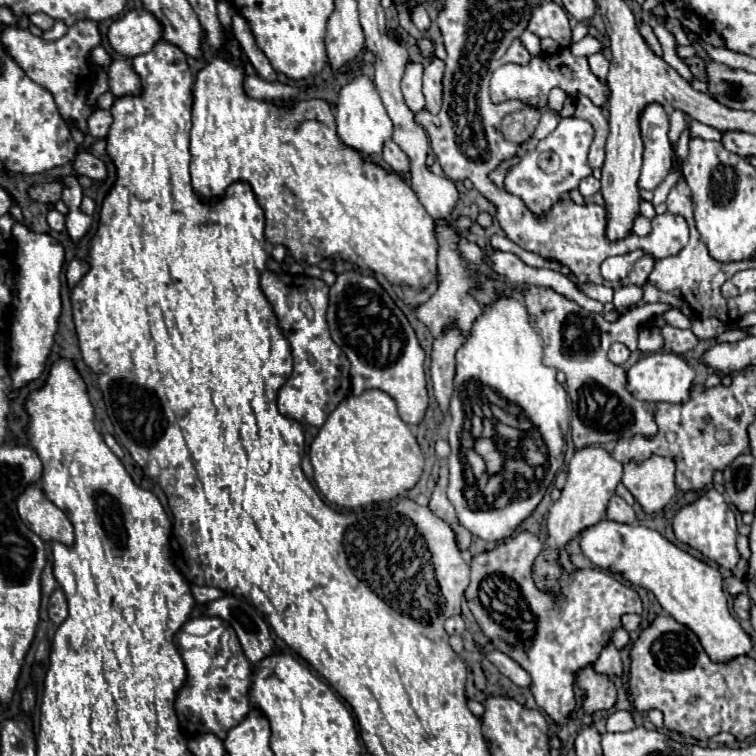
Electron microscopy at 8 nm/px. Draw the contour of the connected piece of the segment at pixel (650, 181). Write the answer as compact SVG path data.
M660 104L646 106L640 126L644 138L644 164L638 186L644 190L654 190L672 168L672 144L668 142L668 114Z

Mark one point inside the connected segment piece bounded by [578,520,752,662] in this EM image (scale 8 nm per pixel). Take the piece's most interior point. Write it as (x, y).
(690, 591)

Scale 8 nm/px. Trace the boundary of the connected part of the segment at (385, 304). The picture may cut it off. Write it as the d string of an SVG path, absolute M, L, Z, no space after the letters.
M344 270L336 274L328 298L328 328L332 340L346 352L350 360L352 394L378 388L396 400L398 414L408 424L418 424L428 406L426 378L424 378L424 350L416 334L374 276L360 274L358 270Z

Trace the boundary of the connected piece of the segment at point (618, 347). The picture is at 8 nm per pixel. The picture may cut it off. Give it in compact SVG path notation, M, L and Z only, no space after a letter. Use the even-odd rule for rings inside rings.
M612 344L608 350L608 360L614 364L624 364L630 356L630 350L624 344Z

